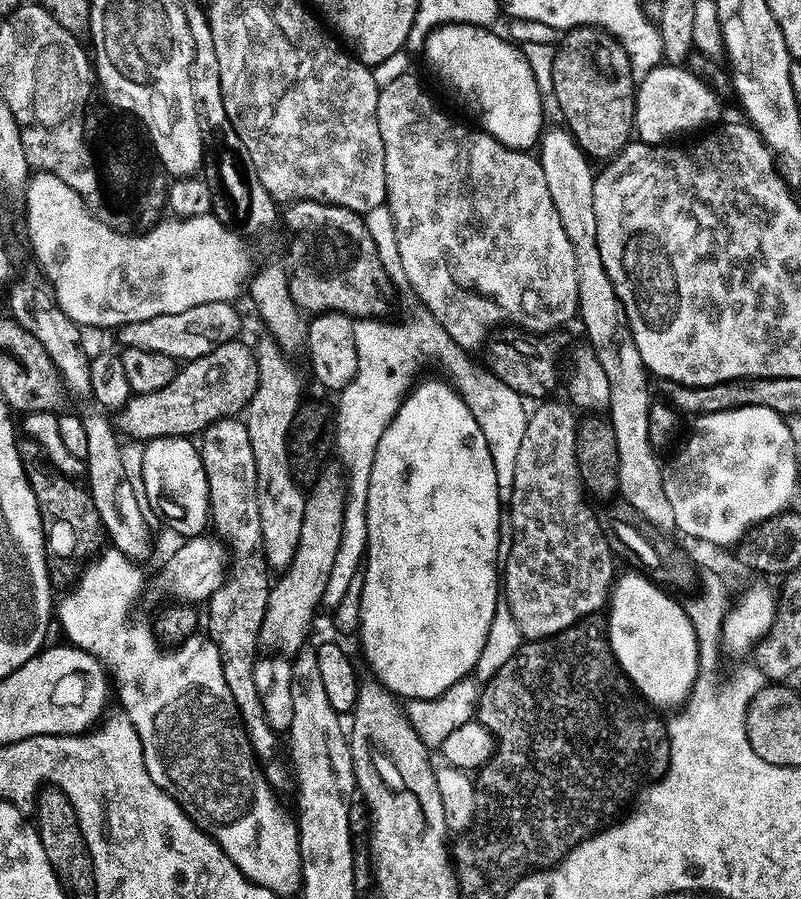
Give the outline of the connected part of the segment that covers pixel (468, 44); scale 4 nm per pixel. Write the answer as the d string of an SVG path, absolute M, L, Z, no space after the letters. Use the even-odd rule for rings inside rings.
M444 24L433 29L425 38L422 58L432 67L440 84L465 108L476 115L475 123L488 135L493 136L502 146L519 152L528 152L537 147L542 136L544 108L540 105L541 88L536 81L536 73L531 69L523 47L512 40L499 36L491 27L472 24Z

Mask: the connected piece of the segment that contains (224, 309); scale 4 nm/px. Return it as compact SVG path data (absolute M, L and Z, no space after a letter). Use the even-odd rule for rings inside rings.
M226 301L203 302L181 313L133 324L123 329L125 345L143 348L146 352L160 352L177 362L194 360L198 354L209 351L217 344L224 344L239 333L236 331L240 328L240 316L232 308L233 305Z

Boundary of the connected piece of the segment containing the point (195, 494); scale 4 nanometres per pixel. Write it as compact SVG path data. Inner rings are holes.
M163 436L144 444L144 458L142 460L142 478L146 486L144 500L151 511L153 508L154 511L160 512L161 518L180 535L180 538L201 535L210 524L208 474L204 469L204 457L201 449L197 445L195 448L192 443L193 441L186 436Z

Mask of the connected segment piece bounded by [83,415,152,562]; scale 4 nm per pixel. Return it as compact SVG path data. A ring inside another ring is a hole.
M100 416L83 417L86 426L86 442L88 443L88 463L87 487L94 498L94 506L100 515L100 522L103 531L110 539L111 547L117 548L135 562L143 562L148 556L148 551L152 548L152 540L148 537L148 520L144 517L146 513L145 505L138 498L134 498L134 490L130 486L129 479L126 478L126 470L122 467L120 457L121 441L116 441L118 432L111 423L108 424Z

